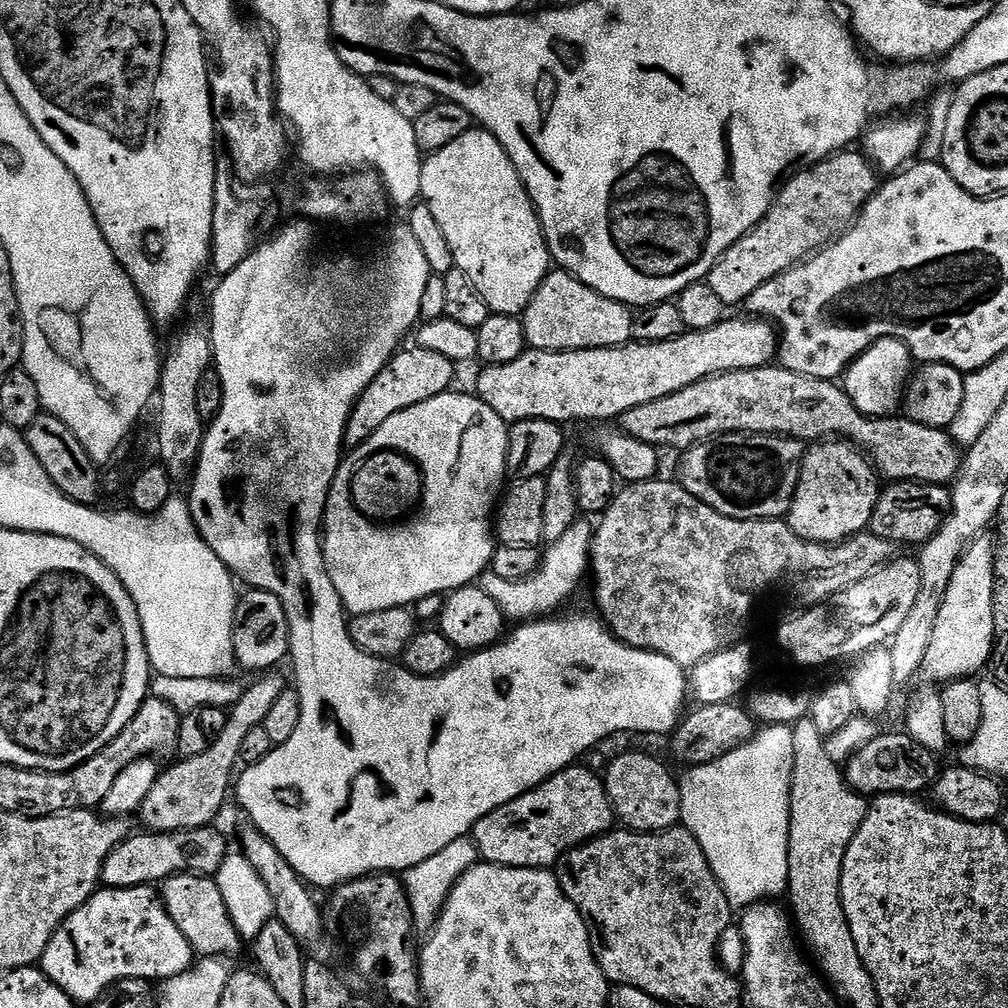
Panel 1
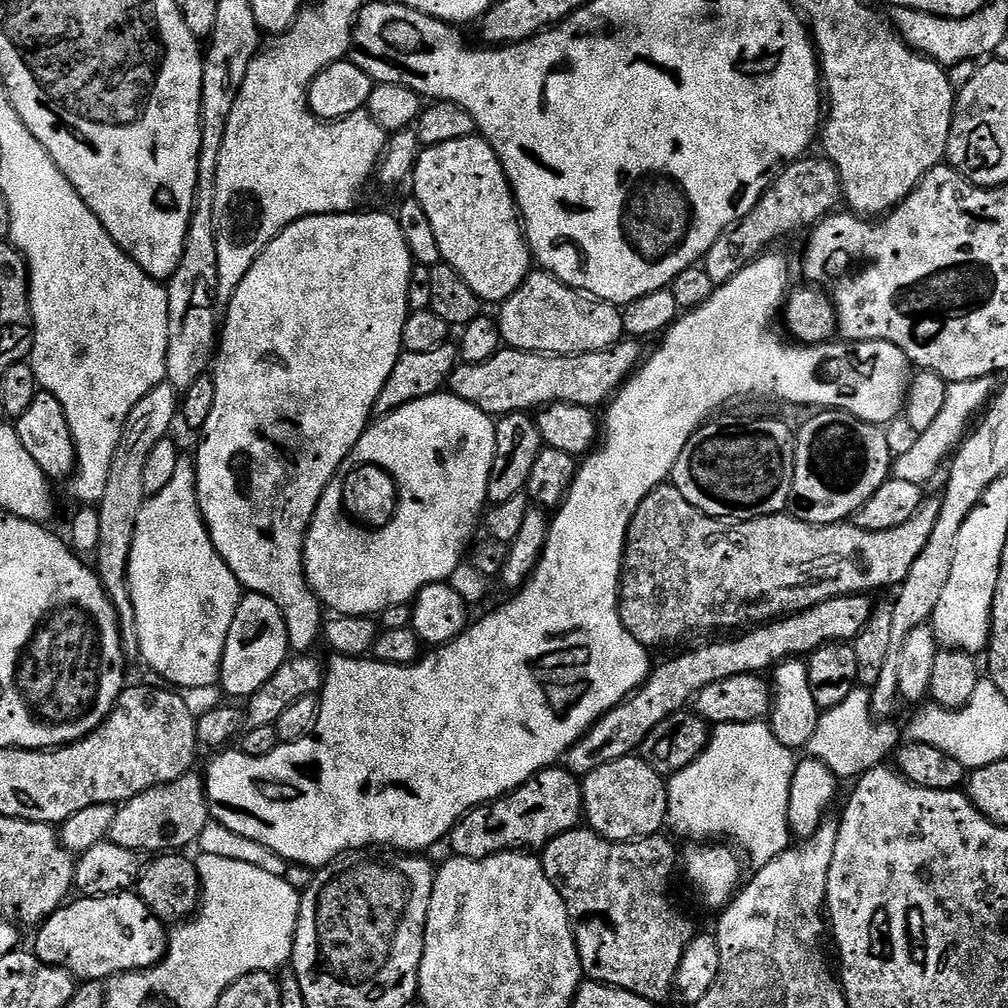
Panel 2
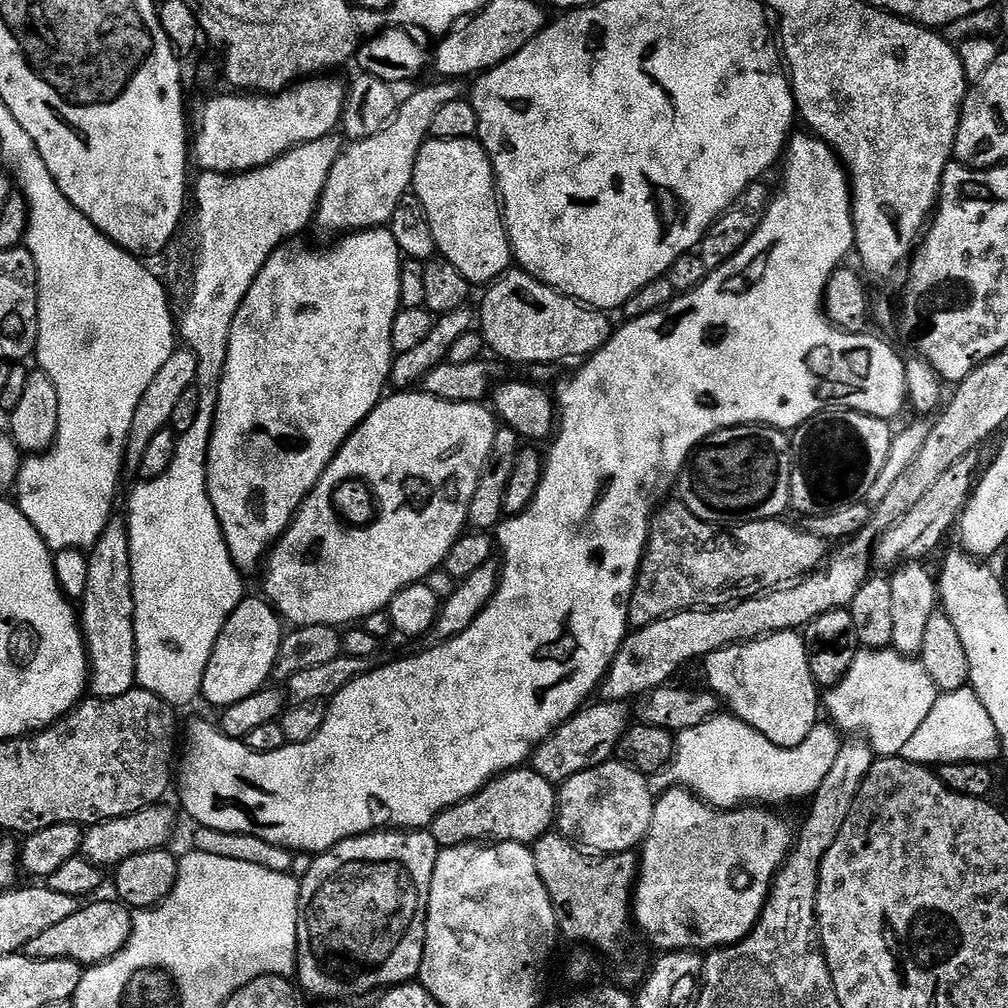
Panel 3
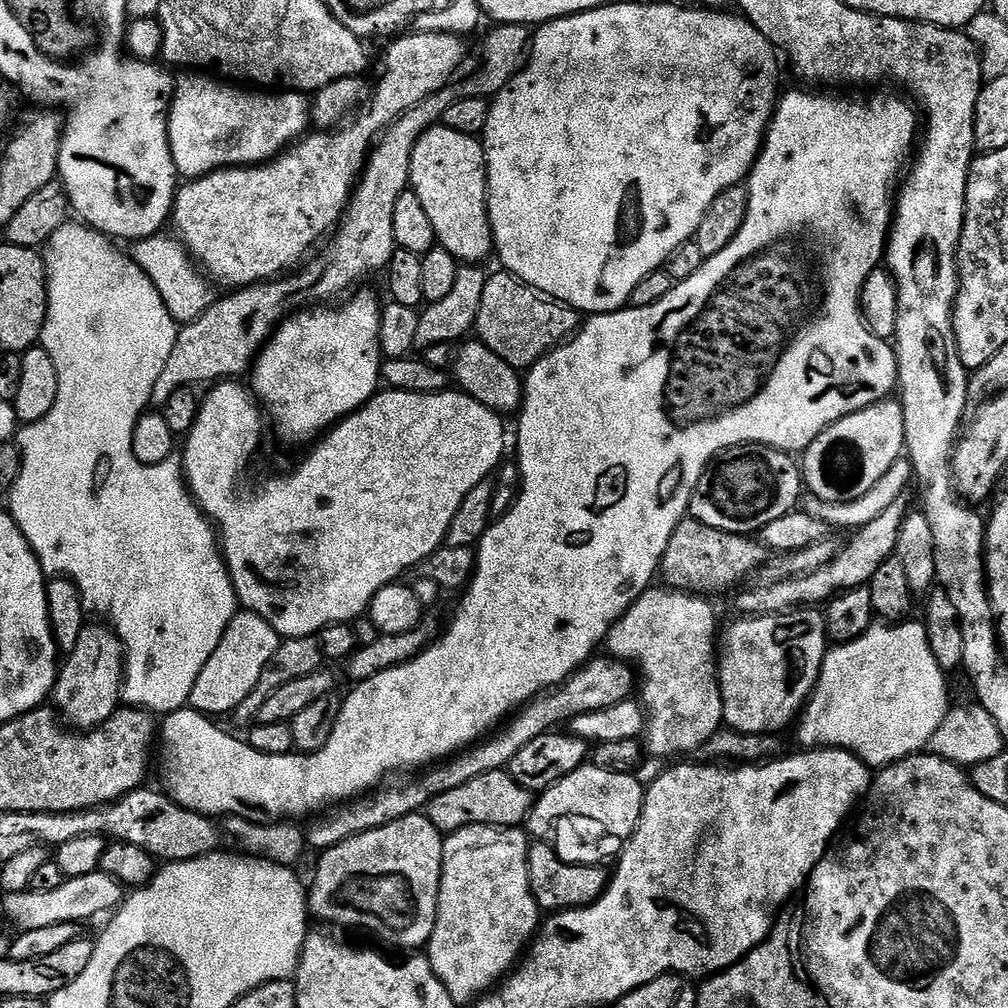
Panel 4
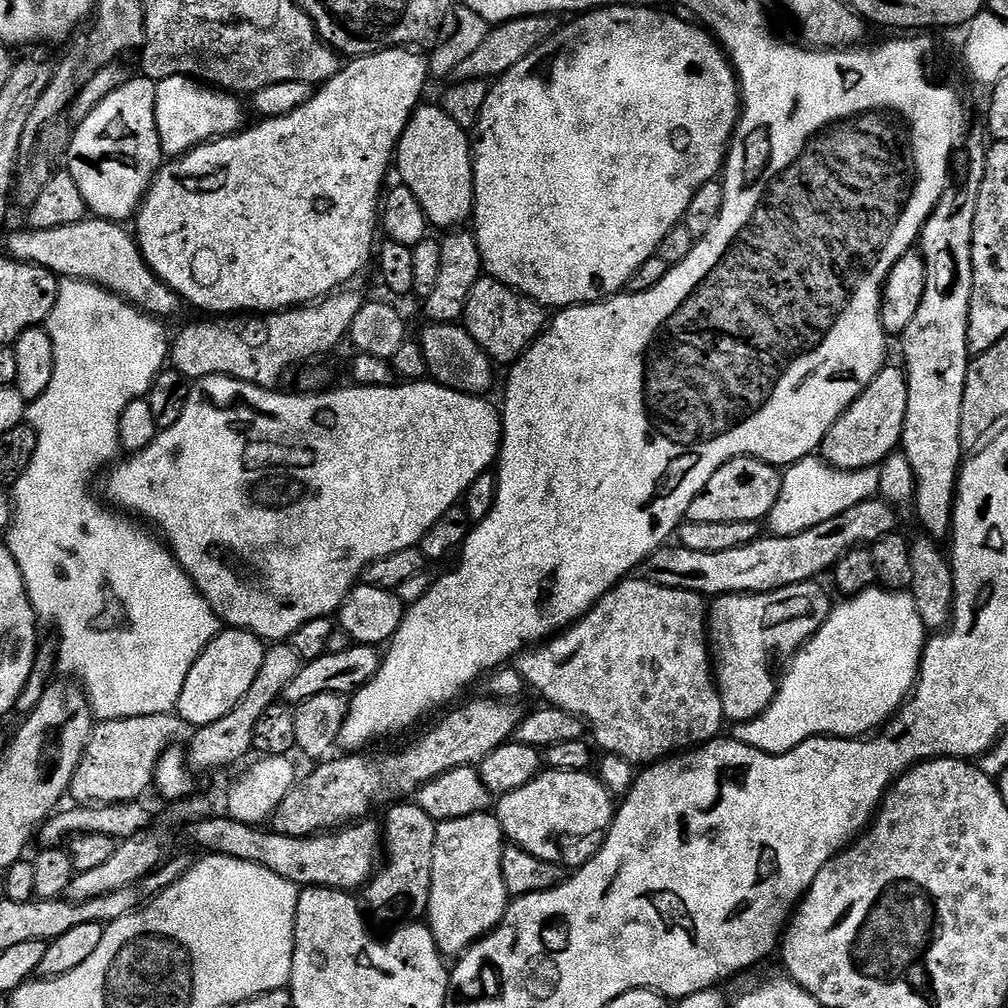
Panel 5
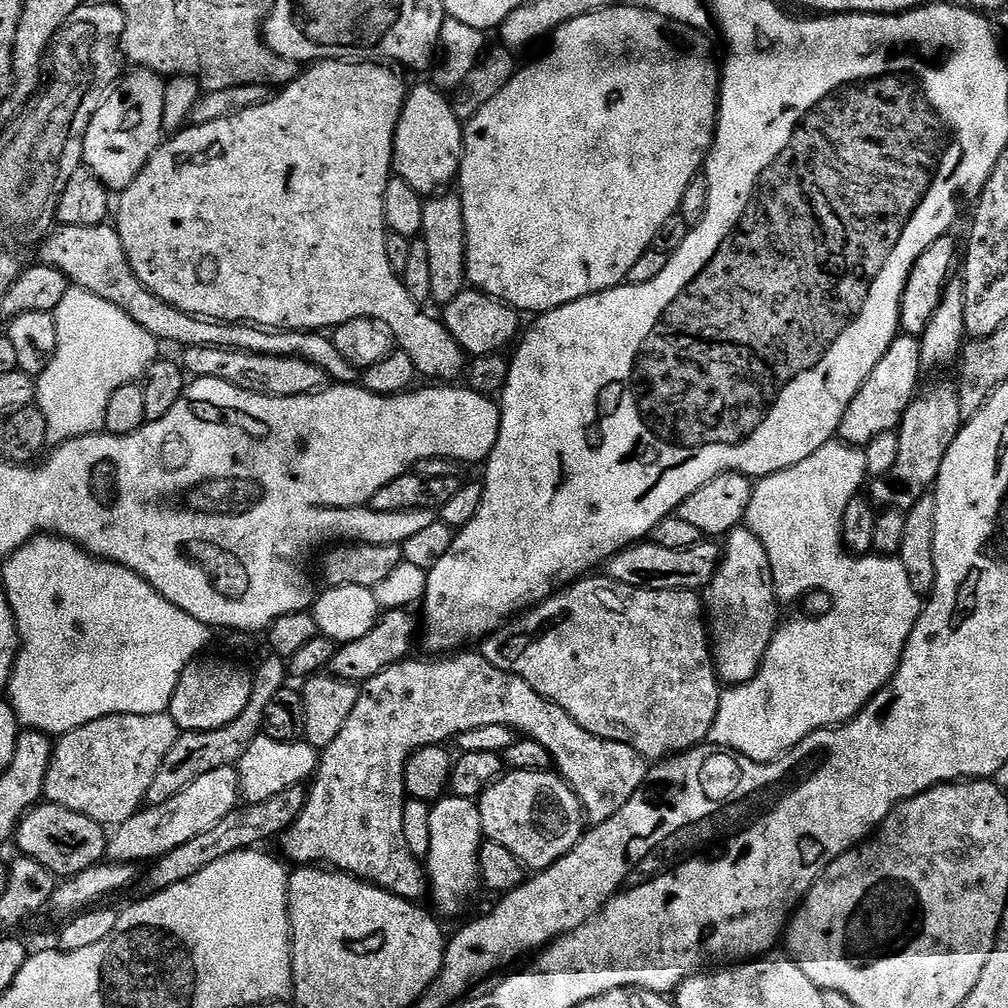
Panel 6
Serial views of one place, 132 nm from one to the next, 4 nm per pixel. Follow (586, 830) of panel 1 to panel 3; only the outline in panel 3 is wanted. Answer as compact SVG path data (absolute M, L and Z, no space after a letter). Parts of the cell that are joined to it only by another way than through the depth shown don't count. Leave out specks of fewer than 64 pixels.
M530 766L504 772L476 796L466 798L438 814L430 825L434 842L439 848L459 844L487 842L488 844L535 844L538 838L549 835L558 820L558 788Z

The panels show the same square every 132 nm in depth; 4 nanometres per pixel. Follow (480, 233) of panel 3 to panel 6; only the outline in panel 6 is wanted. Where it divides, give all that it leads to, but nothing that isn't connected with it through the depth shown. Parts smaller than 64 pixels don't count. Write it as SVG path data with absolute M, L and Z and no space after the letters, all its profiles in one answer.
M420 84L405 95L392 155L393 173L421 194L447 189L444 187L459 177L460 159L464 156L462 121L454 114L451 99L443 96L439 87L429 84Z

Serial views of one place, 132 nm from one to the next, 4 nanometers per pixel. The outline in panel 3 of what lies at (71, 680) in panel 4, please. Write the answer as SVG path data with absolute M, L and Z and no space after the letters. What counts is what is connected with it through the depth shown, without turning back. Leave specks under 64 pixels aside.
M109 519L98 542L87 553L86 590L78 601L80 631L84 633L84 646L88 650L90 692L101 700L118 698L118 694L137 687L132 555L128 525L123 519L116 519Z

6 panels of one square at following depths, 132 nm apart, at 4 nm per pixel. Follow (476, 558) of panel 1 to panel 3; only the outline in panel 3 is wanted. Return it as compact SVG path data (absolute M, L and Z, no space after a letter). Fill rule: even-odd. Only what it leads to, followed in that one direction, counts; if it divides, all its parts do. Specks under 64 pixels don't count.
M400 390L391 396L385 395L381 399L380 405L370 413L369 416L358 425L348 436L348 440L336 451L336 456L326 466L318 486L302 502L302 506L297 510L292 518L292 525L280 535L279 540L272 545L266 559L262 564L264 572L264 592L263 595L274 605L277 613L285 621L289 620L289 625L305 628L306 626L352 626L363 620L370 614L382 612L387 609L391 602L403 588L411 584L419 584L443 565L446 554L454 546L454 542L465 531L468 523L468 511L470 510L470 498L474 498L474 490L478 486L478 478L484 472L484 463L494 446L494 434L498 427L498 420L495 415L483 403L459 404L458 402L446 402L433 396L428 396L422 390ZM347 480L362 480L372 489L372 495L378 501L378 511L376 519L367 528L354 528L344 523L336 515L336 509L332 507L332 495L334 490L342 482Z

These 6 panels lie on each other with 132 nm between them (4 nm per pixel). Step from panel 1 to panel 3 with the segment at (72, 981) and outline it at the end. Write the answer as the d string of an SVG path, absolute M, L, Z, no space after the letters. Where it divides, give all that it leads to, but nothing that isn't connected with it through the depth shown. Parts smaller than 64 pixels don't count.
M100 900L97 904L85 903L74 914L70 914L70 918L57 922L54 926L50 926L50 930L38 934L38 938L30 941L22 952L25 956L33 956L35 960L73 960L81 966L100 964L127 946L132 933L132 917L133 913L119 902L111 904L108 900Z

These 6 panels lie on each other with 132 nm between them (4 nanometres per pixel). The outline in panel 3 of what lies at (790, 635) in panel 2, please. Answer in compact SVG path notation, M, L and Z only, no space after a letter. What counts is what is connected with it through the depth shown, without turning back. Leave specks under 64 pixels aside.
M600 700L599 702L589 703L587 706L581 708L579 712L573 714L565 724L555 728L536 747L535 752L530 757L530 767L538 774L542 774L542 778L546 778L552 784L559 786L570 778L574 778L574 774L582 774L586 770L609 763L616 756L616 747L622 738L622 734L626 734L626 730L630 727L628 708L629 705L627 703L619 700Z

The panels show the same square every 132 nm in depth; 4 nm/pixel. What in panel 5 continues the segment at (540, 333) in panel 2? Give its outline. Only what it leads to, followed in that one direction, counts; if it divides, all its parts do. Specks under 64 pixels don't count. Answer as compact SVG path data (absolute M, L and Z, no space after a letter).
M484 274L470 290L462 324L487 356L491 356L497 365L508 366L519 360L525 350L534 343L536 337L544 331L546 327L544 315L546 315L545 309L536 301L521 296L519 292Z

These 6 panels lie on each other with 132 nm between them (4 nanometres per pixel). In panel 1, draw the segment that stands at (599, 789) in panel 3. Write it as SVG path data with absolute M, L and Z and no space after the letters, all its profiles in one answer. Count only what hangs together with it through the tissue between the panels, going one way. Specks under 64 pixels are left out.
M624 752L608 768L608 773L603 773L604 793L612 803L612 811L618 817L625 829L634 832L664 832L668 828L680 824L680 780L672 777L672 772L660 760L647 756L644 752Z

